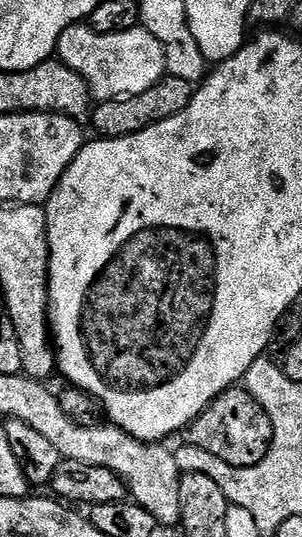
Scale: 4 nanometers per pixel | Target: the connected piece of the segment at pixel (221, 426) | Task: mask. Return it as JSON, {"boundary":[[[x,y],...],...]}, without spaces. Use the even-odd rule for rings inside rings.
{"boundary":[[[236,385],[220,395],[202,411],[185,429],[186,442],[221,457],[229,465],[252,467],[265,457],[271,448],[275,429],[269,413],[247,391],[246,386]]]}

